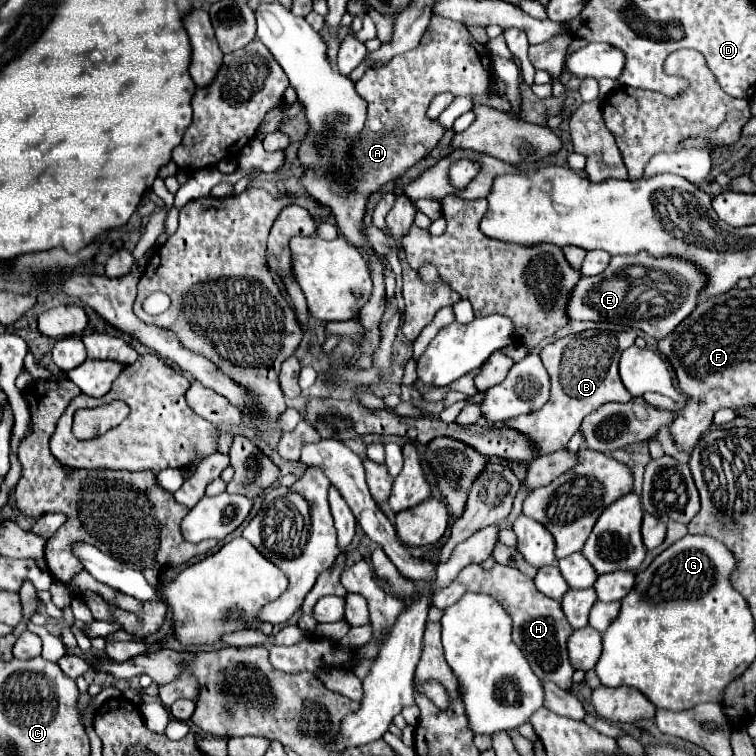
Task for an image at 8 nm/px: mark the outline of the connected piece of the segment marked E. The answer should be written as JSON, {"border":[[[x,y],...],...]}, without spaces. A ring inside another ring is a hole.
{"border":[[[649,253],[611,257],[601,275],[579,279],[567,303],[567,317],[579,321],[625,323],[655,339],[663,339],[697,307],[703,281],[707,281],[707,277],[703,277],[695,265],[679,261],[679,257],[651,257]]]}

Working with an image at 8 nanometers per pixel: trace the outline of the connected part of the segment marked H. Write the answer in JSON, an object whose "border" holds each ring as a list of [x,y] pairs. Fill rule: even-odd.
{"border":[[[499,563],[493,569],[483,569],[479,565],[467,565],[451,581],[447,589],[441,589],[439,593],[435,593],[435,599],[433,599],[435,607],[447,609],[455,601],[459,601],[465,591],[489,593],[503,605],[503,609],[513,619],[513,641],[523,651],[533,673],[541,681],[545,681],[545,671],[549,669],[573,669],[567,657],[567,637],[573,633],[573,629],[569,621],[565,619],[565,613],[561,611],[561,603],[539,593],[533,579],[523,575],[519,569],[499,565]],[[535,653],[537,653],[537,661],[535,661]]]}

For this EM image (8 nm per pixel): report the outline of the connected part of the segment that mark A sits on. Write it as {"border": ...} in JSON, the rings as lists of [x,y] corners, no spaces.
{"border":[[[431,17],[429,21],[431,39],[429,43],[419,45],[417,49],[397,55],[385,65],[383,69],[371,69],[367,71],[361,81],[355,83],[355,89],[363,101],[367,101],[367,121],[363,127],[363,133],[359,133],[355,145],[353,145],[353,159],[359,165],[359,169],[353,171],[351,181],[351,193],[347,197],[341,197],[339,183],[333,181],[331,175],[319,175],[315,169],[305,169],[301,175],[301,183],[307,189],[311,197],[315,197],[321,205],[327,205],[333,209],[333,215],[337,219],[337,227],[345,235],[347,241],[351,241],[355,247],[361,247],[369,253],[369,271],[373,277],[373,293],[367,305],[359,311],[359,319],[363,323],[365,331],[365,343],[363,343],[363,355],[359,357],[359,363],[363,369],[371,369],[371,351],[379,345],[379,323],[385,311],[385,283],[381,273],[381,261],[379,255],[375,255],[363,239],[363,233],[359,227],[363,227],[363,215],[365,215],[365,203],[367,197],[377,191],[387,181],[397,179],[403,175],[411,165],[415,165],[419,159],[423,159],[429,151],[435,149],[439,139],[443,137],[445,129],[439,127],[437,121],[431,121],[427,117],[429,101],[443,91],[449,91],[453,95],[475,95],[477,103],[493,105],[499,111],[509,111],[509,101],[505,97],[491,97],[489,85],[489,53],[485,45],[471,37],[471,33],[465,29],[465,25],[459,25],[457,21],[449,21],[445,17]]]}

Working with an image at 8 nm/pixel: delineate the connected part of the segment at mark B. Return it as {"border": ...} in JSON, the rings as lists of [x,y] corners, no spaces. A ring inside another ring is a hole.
{"border":[[[585,331],[547,343],[541,349],[541,361],[551,377],[551,397],[539,411],[505,421],[505,427],[527,435],[529,441],[533,441],[531,447],[537,455],[549,455],[563,449],[567,441],[579,431],[585,415],[609,401],[627,403],[633,399],[621,383],[617,363],[621,353],[635,343],[635,337],[637,335],[633,331]]]}

